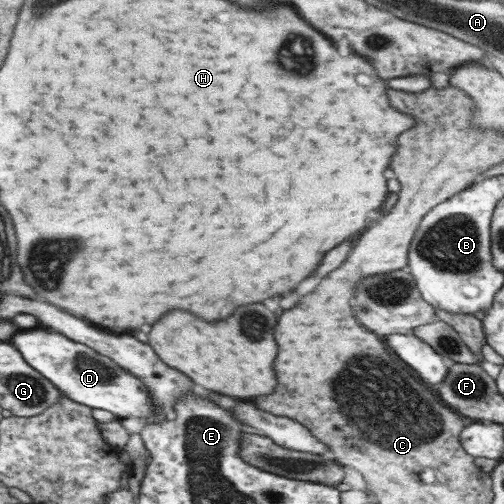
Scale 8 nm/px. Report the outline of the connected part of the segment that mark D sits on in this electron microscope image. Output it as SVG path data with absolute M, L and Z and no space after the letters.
M25 330L15 334L13 340L9 342L21 352L31 368L56 385L60 394L72 401L89 408L107 410L116 420L138 418L147 422L155 414L151 393L140 378L126 372L117 363L109 360L109 357L83 346L80 342L67 340L57 332L45 332L45 330Z

